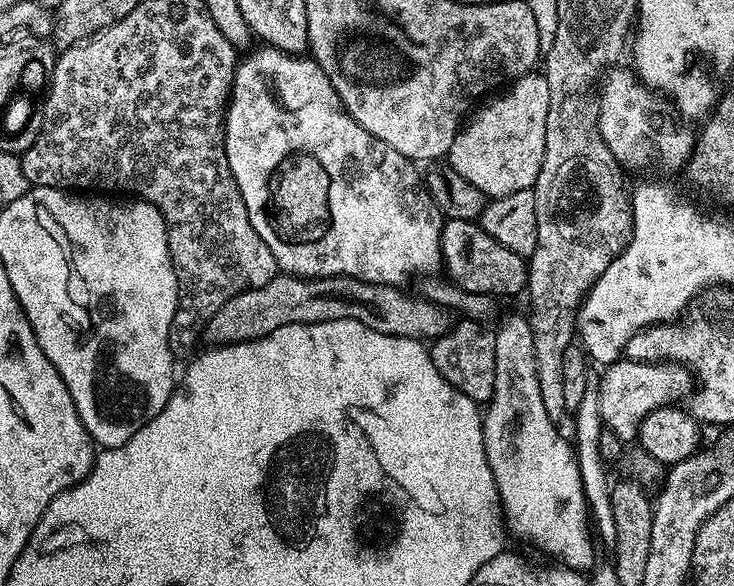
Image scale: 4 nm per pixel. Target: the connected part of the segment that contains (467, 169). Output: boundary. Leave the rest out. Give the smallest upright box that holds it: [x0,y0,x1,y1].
[446,70,550,198]

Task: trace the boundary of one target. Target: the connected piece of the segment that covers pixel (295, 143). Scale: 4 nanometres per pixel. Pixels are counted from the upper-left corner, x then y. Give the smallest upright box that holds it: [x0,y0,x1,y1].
[224,46,445,285]

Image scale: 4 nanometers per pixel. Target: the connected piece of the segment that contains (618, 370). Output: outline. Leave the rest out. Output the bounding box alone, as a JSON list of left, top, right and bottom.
[598,358,668,442]

